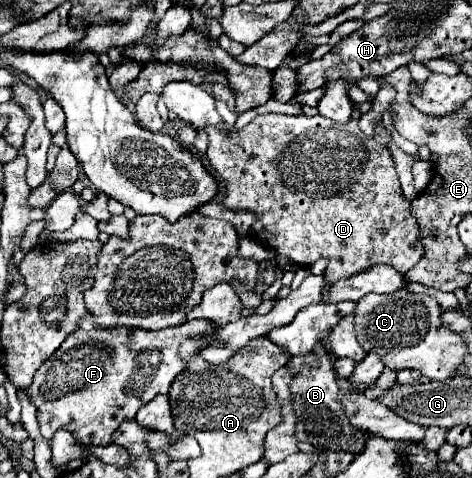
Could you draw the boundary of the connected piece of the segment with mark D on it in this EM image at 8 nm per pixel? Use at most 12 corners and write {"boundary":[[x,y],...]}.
{"boundary":[[321,114],[213,126],[221,204],[327,282],[423,254],[389,150]]}

